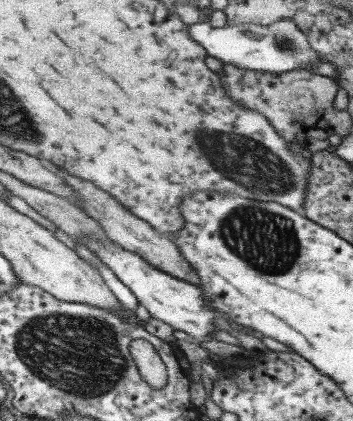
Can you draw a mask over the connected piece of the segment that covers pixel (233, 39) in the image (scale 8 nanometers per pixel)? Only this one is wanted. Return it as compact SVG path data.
M284 18L273 24L238 24L223 28L215 27L207 20L188 26L190 37L195 39L210 56L223 63L234 64L249 70L281 74L292 70L304 69L307 64L322 62L320 54L311 48L307 34L292 18Z

